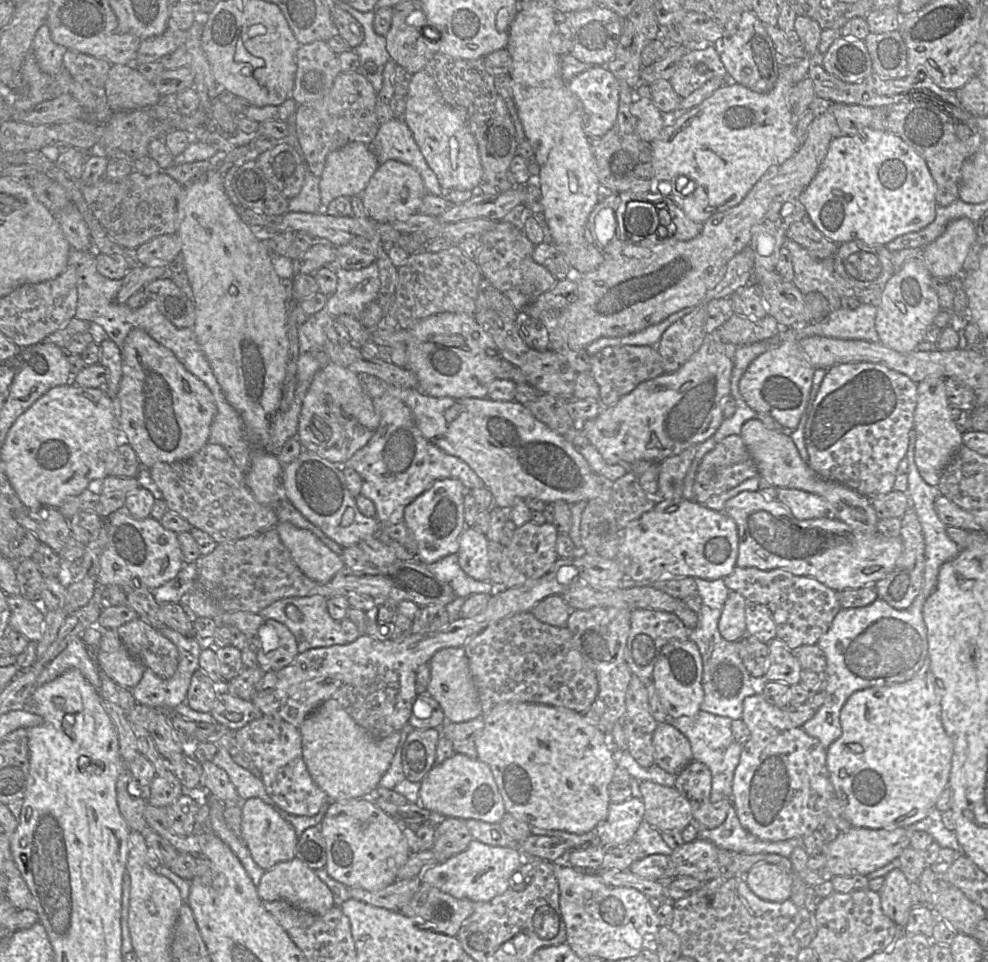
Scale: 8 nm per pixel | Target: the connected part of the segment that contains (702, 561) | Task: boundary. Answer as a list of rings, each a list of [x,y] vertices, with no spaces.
[[[664,499],[624,528],[616,561],[637,585],[667,578],[724,579],[736,567],[738,528],[724,512],[686,499]]]

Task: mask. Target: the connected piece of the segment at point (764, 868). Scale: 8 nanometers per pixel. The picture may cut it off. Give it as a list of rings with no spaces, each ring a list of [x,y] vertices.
[[[759,862],[753,865],[744,879],[751,891],[761,899],[781,902],[791,896],[793,874],[773,863]]]

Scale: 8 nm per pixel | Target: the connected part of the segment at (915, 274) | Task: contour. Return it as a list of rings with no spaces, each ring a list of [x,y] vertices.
[[[912,259],[905,262],[886,282],[875,317],[875,328],[881,344],[900,353],[909,353],[924,340],[927,329],[941,310],[931,281],[932,276],[923,261]]]

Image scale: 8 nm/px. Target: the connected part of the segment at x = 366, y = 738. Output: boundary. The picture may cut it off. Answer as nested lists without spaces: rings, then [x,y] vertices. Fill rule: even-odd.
[[[334,699],[323,702],[305,718],[299,727],[302,755],[315,784],[330,800],[370,798],[388,770],[398,742],[400,731],[385,738],[377,738],[359,726],[348,712]]]

